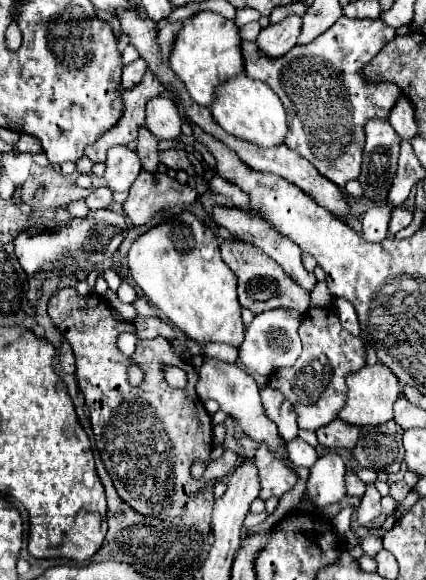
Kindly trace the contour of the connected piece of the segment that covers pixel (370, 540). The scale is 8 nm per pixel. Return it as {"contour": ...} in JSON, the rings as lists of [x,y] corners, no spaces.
{"contour":[[[366,536],[360,540],[360,548],[368,554],[368,556],[376,556],[376,550],[382,548],[382,540],[380,538],[374,538],[374,536]]]}

